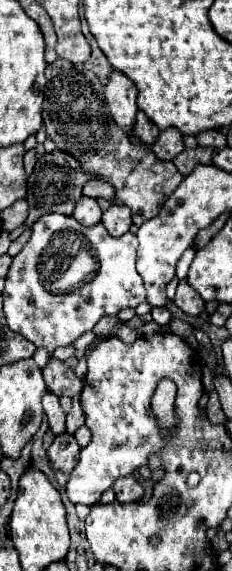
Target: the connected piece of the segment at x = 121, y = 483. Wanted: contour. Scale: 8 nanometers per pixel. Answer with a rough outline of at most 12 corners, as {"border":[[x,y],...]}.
{"border":[[134,474],[114,482],[118,502],[144,498],[144,488]]}

